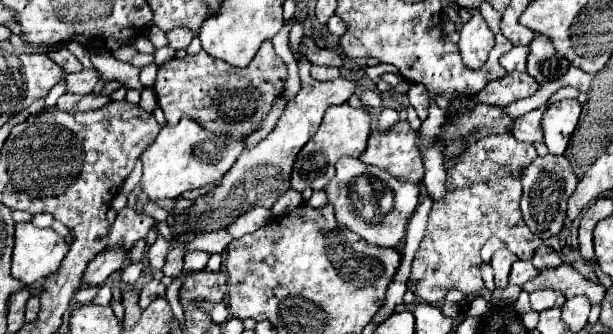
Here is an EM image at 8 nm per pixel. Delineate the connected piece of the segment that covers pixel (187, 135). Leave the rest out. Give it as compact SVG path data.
M183 117L175 127L165 125L159 131L157 139L141 155L143 193L151 201L177 199L189 189L219 181L245 149L245 139L247 137L237 137L237 141L233 141L233 137L217 137L215 133L205 131L199 121L193 121L189 117Z

